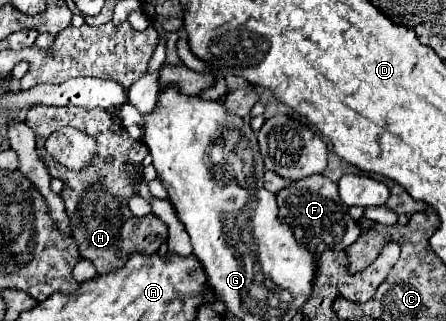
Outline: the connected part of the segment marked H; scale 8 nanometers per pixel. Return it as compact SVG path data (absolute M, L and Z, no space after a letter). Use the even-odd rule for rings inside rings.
M46 105L32 106L26 115L26 125L34 130L36 135L36 151L40 159L46 163L48 173L60 181L64 181L64 189L60 197L66 203L66 213L70 219L72 237L78 243L80 255L84 259L90 259L96 265L96 271L108 273L112 269L118 269L126 263L128 255L134 251L140 251L144 255L152 255L158 251L158 247L168 239L168 227L164 231L164 223L156 215L146 217L134 217L128 209L130 197L134 197L134 183L132 175L138 171L142 159L146 157L148 149L142 141L134 141L128 137L126 127L112 121L108 111L104 109L80 109L80 107L46 107ZM74 119L82 119L82 133L96 139L98 149L96 157L92 157L90 165L86 165L80 171L64 169L58 161L48 157L44 143L46 139L64 129L72 127ZM122 167L130 167L130 173L122 173Z

